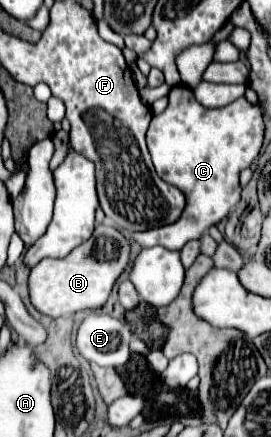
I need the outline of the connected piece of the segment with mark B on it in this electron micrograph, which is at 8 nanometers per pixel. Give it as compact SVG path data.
M99 224L93 236L85 240L85 244L73 248L69 256L61 260L45 258L31 268L29 280L27 280L29 300L37 312L51 318L71 316L77 310L101 308L107 302L117 276L123 270L127 270L129 262L131 262L129 238L123 232L115 230L113 226Z

